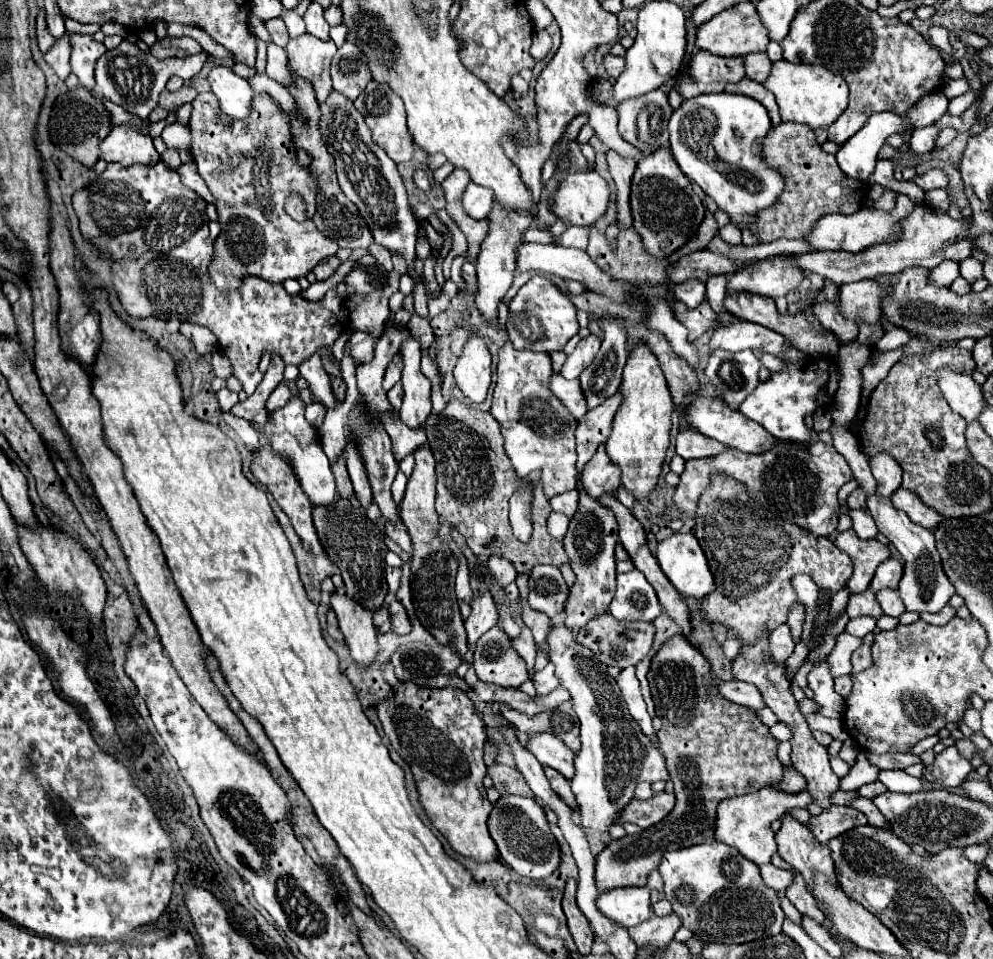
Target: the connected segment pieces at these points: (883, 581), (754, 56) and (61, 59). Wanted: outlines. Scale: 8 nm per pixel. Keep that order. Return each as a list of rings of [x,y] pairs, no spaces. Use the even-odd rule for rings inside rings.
[[[887,559],[887,563],[881,563],[881,567],[877,569],[873,581],[871,581],[871,589],[879,591],[879,589],[897,589],[899,579],[903,575],[903,565],[897,559]]]
[[[751,53],[745,57],[745,69],[747,69],[747,77],[755,79],[757,83],[763,83],[771,71],[771,61],[767,57],[767,53]]]
[[[63,35],[61,39],[57,39],[53,49],[45,53],[45,61],[53,67],[53,71],[57,73],[59,79],[67,79],[67,75],[71,73],[71,69],[69,69],[69,51],[71,51],[69,39],[67,39],[67,35]]]

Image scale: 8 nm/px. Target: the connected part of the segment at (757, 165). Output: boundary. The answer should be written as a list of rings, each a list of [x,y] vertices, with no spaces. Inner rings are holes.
[[[711,93],[685,99],[669,119],[669,143],[681,171],[725,211],[743,233],[743,245],[759,243],[751,225],[757,213],[775,205],[783,193],[783,175],[763,161],[763,139],[771,129],[767,109],[745,95]]]

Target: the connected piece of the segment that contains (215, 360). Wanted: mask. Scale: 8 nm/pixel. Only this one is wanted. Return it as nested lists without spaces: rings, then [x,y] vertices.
[[[213,352],[211,365],[217,377],[227,379],[232,375],[232,366],[229,359],[221,352]]]

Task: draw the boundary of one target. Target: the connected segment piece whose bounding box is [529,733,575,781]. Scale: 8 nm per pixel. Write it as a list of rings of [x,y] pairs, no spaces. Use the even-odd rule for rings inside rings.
[[[539,733],[533,735],[529,741],[529,751],[539,759],[539,763],[545,767],[553,767],[555,771],[559,771],[565,779],[573,779],[573,757],[575,753],[557,737],[557,735],[547,735],[547,733]]]

